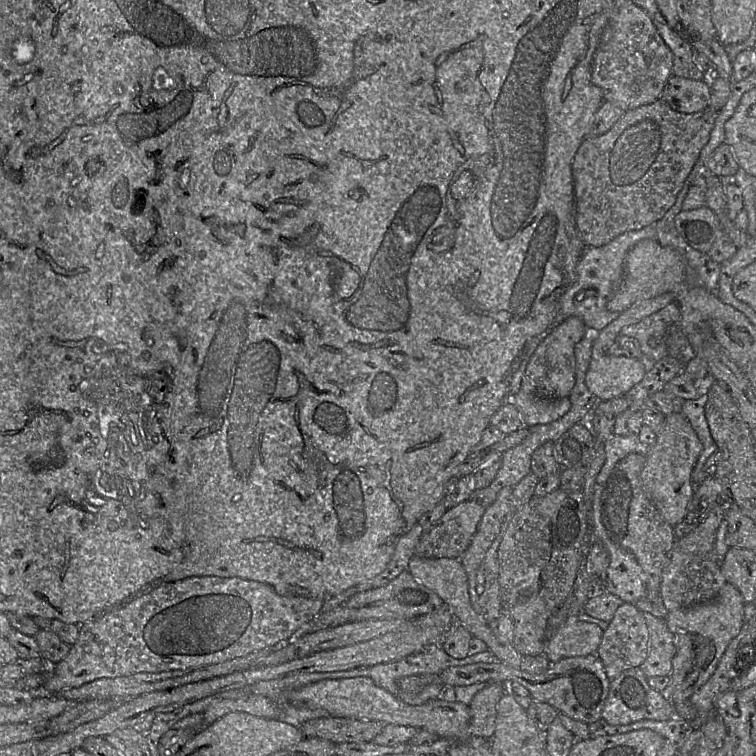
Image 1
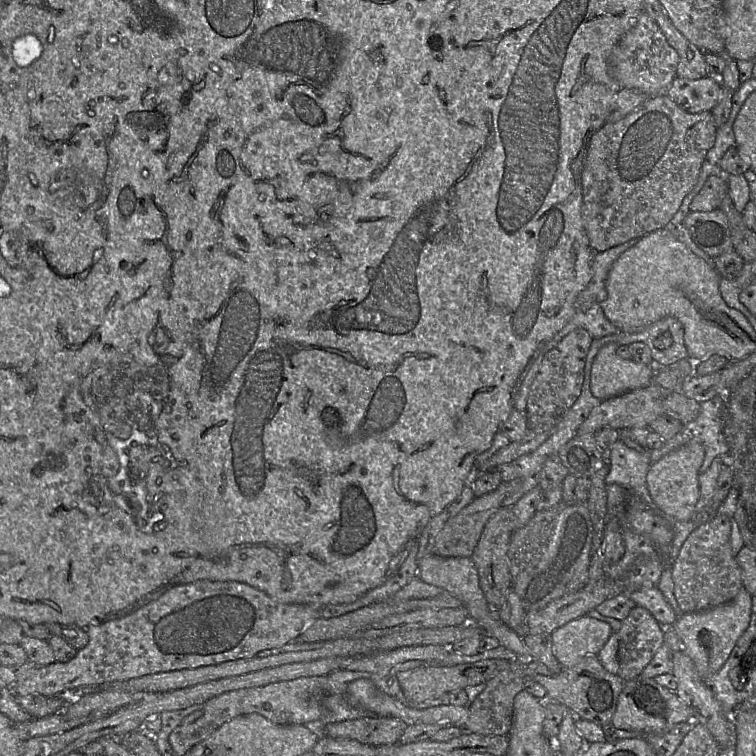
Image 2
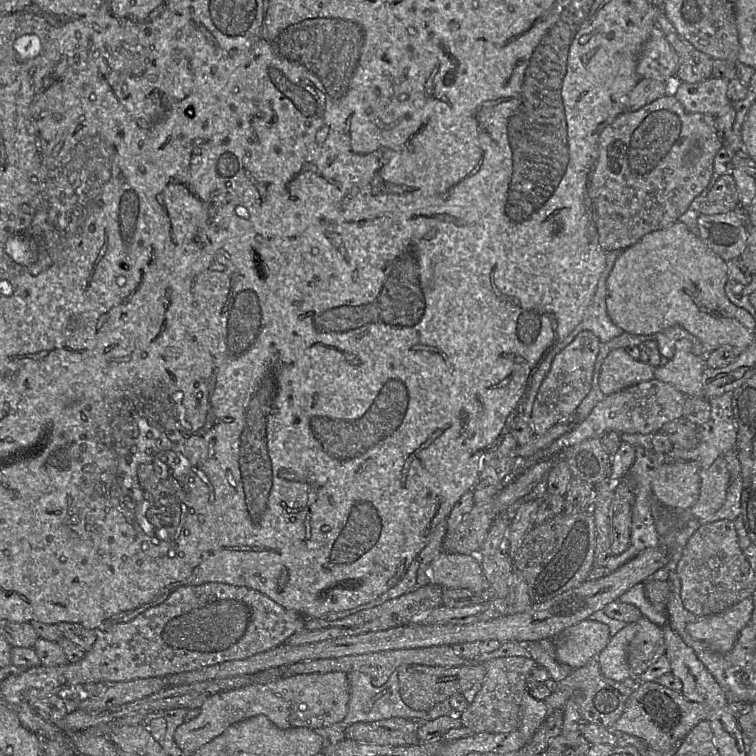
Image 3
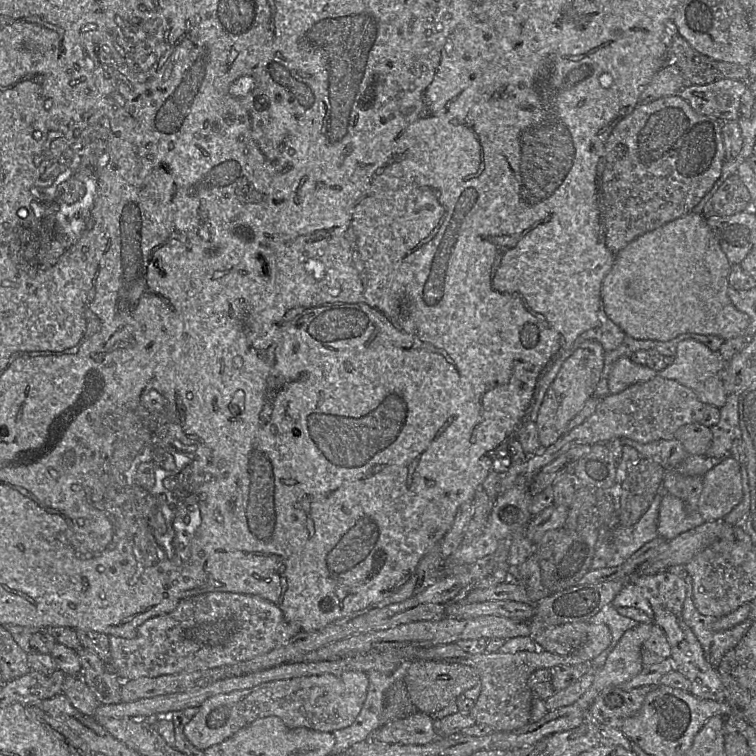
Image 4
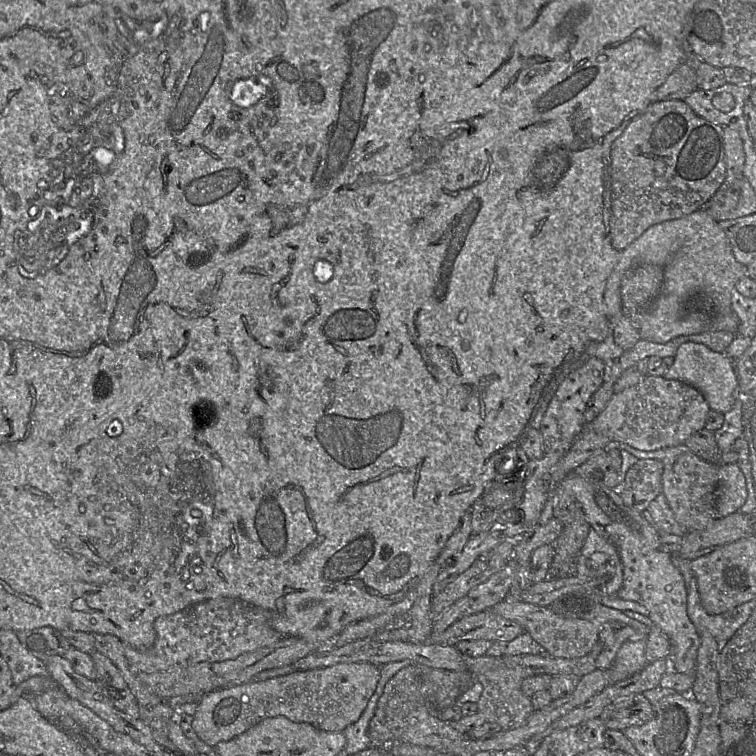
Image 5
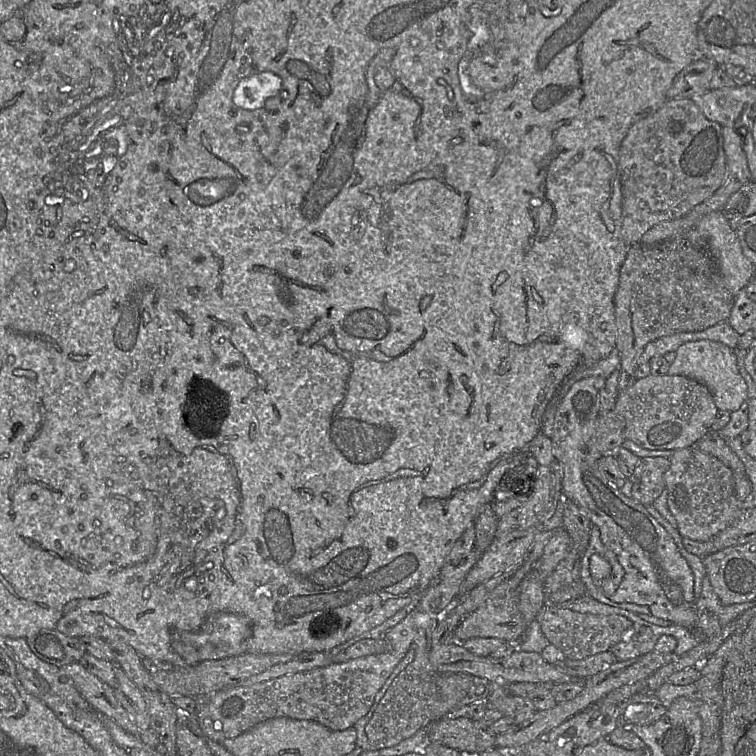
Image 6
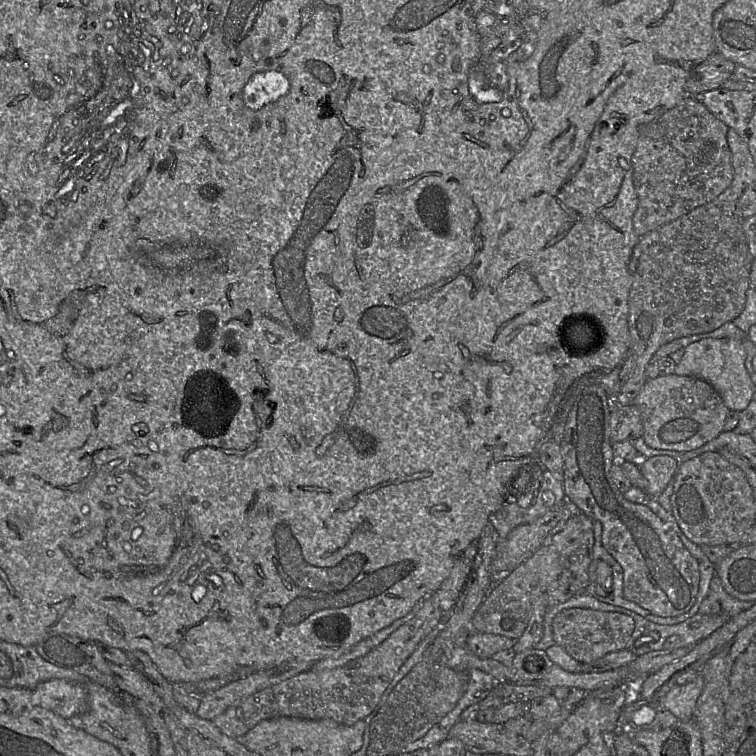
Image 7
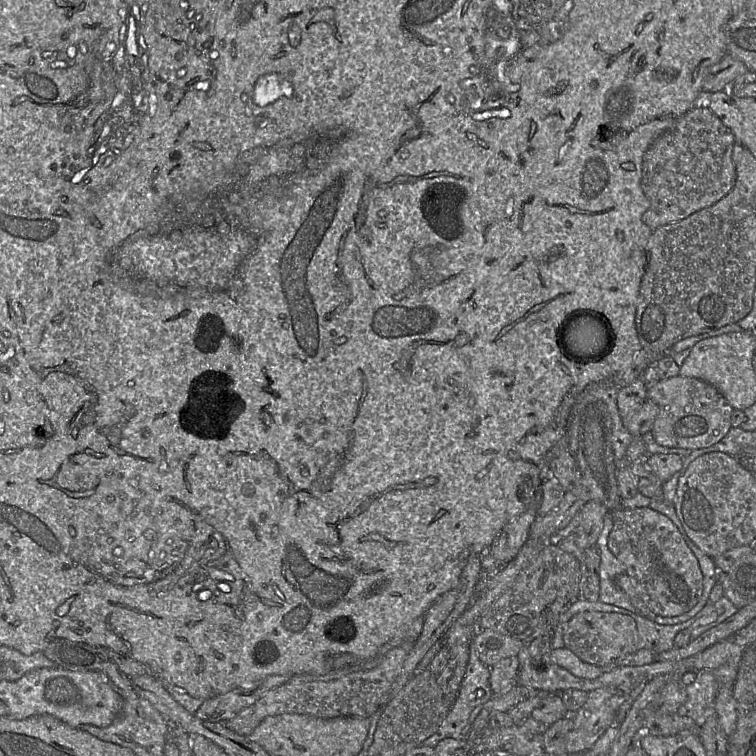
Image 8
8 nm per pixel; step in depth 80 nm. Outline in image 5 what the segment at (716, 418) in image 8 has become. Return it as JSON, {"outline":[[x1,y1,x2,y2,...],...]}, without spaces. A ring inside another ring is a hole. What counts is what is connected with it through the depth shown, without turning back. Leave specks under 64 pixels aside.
{"outline":[[646,375,638,383,614,393,605,409,586,427,613,443,623,442,640,450,653,451,684,444,693,433,705,427,710,410,703,394,695,387,663,376]]}

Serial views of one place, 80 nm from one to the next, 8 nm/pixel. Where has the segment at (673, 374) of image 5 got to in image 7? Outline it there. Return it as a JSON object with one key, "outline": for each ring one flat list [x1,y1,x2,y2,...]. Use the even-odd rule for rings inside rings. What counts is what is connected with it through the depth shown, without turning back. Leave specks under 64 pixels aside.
{"outline":[[704,338,684,348,684,354,674,373,692,376,708,382,721,396,729,410,741,412,753,399,755,385,745,367,743,340,734,338]]}

